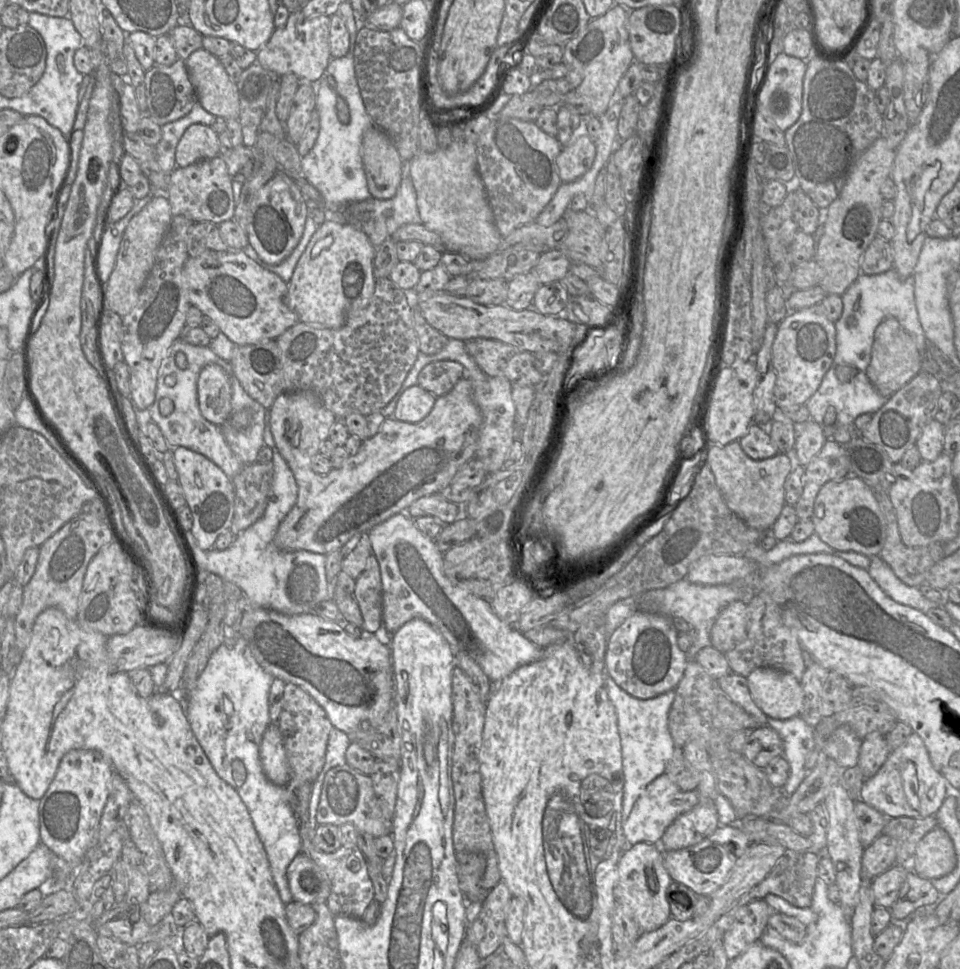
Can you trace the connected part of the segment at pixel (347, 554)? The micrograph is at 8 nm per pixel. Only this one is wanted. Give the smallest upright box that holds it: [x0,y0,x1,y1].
[340,532,372,580]

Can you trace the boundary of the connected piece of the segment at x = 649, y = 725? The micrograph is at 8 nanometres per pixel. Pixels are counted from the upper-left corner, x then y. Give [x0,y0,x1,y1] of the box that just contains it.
[605,674,675,823]

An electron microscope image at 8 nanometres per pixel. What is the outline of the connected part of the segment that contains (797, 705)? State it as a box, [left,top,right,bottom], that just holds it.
[746,667,803,720]

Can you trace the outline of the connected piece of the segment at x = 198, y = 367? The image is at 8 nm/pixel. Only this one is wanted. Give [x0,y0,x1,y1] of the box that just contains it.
[146,339,244,479]

